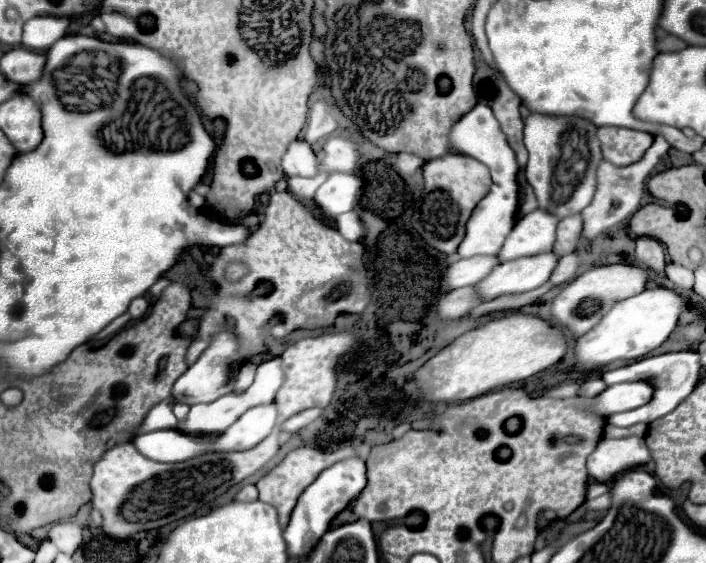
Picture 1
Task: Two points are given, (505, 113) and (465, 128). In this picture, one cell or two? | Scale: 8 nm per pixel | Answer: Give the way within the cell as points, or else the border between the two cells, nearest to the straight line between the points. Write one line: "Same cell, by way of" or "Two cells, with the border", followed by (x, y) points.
Two cells, with the border (494, 113), (494, 117), (500, 122), (500, 127), (504, 135), (506, 135), (508, 143), (512, 146), (516, 157)

